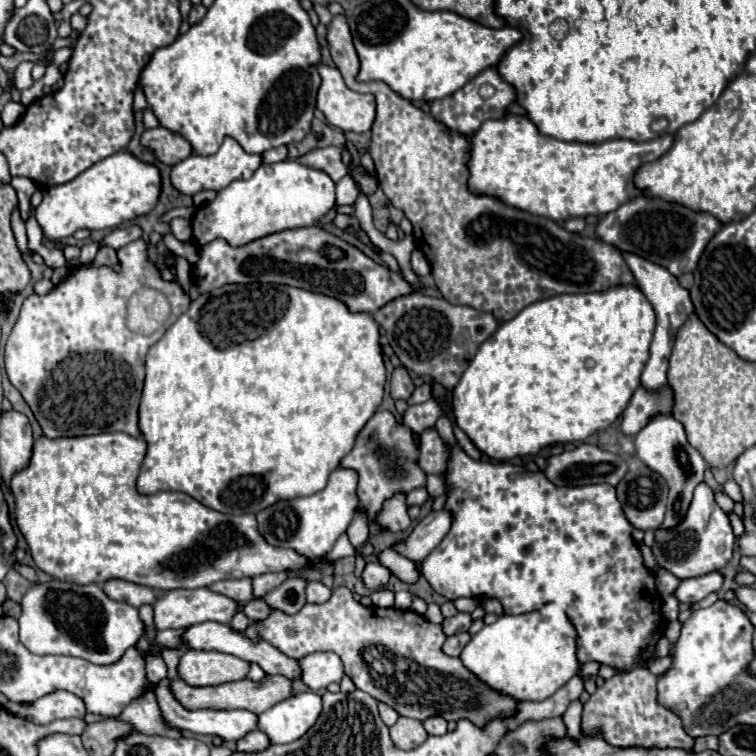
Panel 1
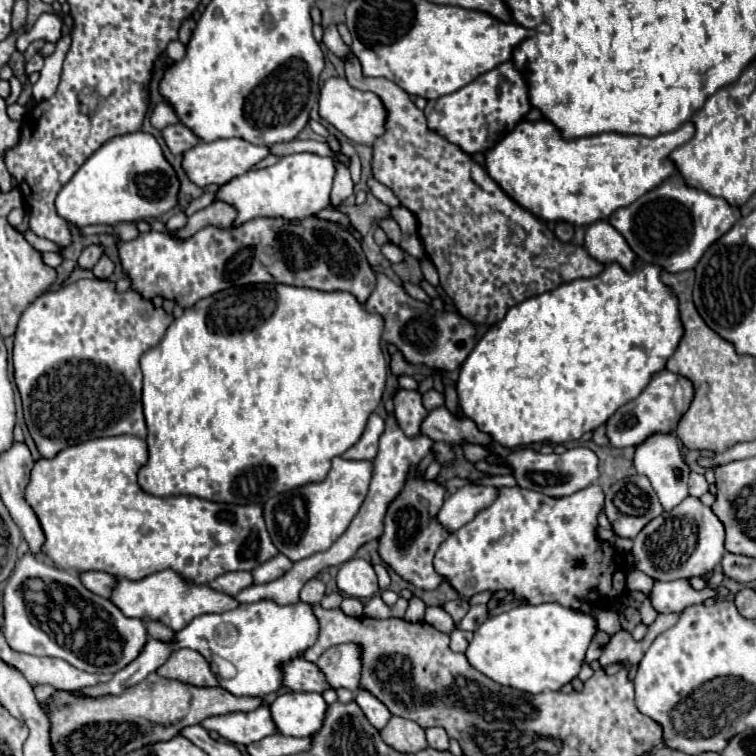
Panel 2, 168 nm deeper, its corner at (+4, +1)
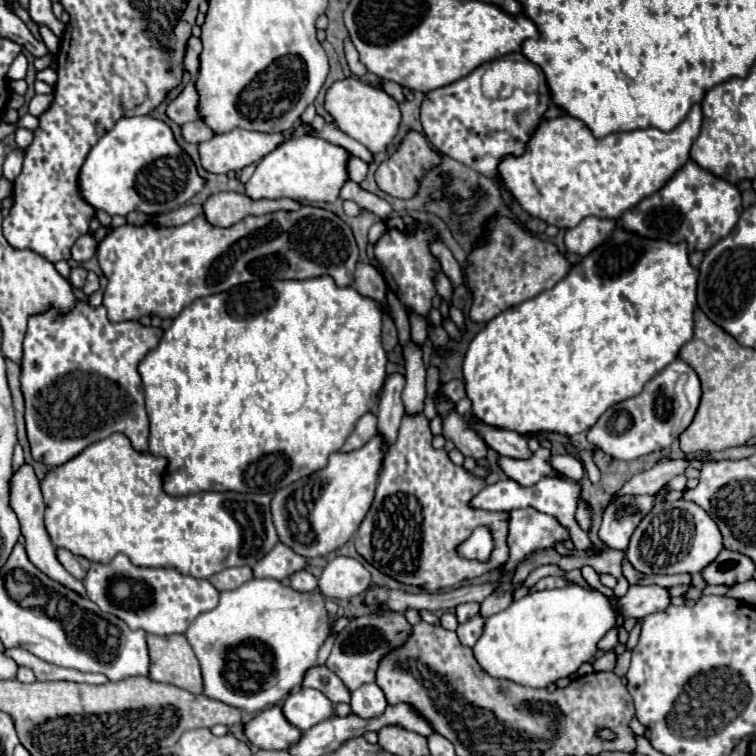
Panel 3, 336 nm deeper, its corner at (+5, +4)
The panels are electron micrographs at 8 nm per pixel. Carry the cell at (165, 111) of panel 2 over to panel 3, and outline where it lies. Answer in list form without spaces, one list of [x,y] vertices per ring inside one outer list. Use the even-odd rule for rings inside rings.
[[[191,80],[185,90],[167,106],[167,116],[177,124],[187,124],[193,120],[199,120],[199,92],[195,88],[195,82]]]

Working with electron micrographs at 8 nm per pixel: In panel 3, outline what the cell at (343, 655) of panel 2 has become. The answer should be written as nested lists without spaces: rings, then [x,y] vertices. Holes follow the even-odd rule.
[[[383,612],[383,614],[365,614],[361,618],[353,618],[335,638],[333,650],[325,662],[329,670],[333,670],[343,684],[353,692],[367,682],[375,682],[375,672],[379,662],[391,650],[403,646],[411,636],[411,624],[405,620],[403,614]]]

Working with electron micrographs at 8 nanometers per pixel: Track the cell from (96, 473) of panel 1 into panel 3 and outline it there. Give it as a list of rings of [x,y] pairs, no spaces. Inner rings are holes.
[[[111,434],[87,446],[71,462],[53,468],[41,482],[45,528],[51,542],[89,562],[111,562],[115,554],[123,552],[135,566],[175,568],[179,574],[195,578],[209,578],[229,566],[255,566],[279,542],[271,520],[269,494],[203,492],[195,496],[169,496],[163,490],[165,468],[165,458],[133,450],[123,434]]]

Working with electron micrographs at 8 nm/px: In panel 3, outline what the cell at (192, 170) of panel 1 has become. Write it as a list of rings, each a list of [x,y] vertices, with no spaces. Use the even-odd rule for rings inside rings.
[[[235,128],[227,134],[217,134],[215,138],[199,144],[201,164],[205,170],[215,174],[227,174],[231,170],[239,172],[245,166],[259,162],[283,140],[285,136],[279,132],[267,134]]]

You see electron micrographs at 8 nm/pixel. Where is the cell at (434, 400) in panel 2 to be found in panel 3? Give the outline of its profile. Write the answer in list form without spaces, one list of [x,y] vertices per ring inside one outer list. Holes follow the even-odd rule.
[[[451,380],[451,382],[443,384],[443,386],[441,386],[441,392],[443,392],[447,398],[451,398],[453,402],[459,402],[461,398],[467,396],[467,392],[465,392],[465,382],[463,382],[463,380]]]

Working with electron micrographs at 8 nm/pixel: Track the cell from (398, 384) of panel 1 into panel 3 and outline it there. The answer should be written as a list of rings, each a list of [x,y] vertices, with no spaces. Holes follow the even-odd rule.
[[[423,414],[419,418],[403,418],[399,436],[385,456],[375,500],[355,534],[355,550],[371,566],[397,582],[439,592],[463,580],[489,574],[507,562],[509,514],[469,506],[471,498],[487,486],[485,478],[455,466],[445,450],[431,446],[431,436],[429,420]],[[479,526],[491,532],[493,552],[485,562],[465,560],[457,554],[457,546]]]

